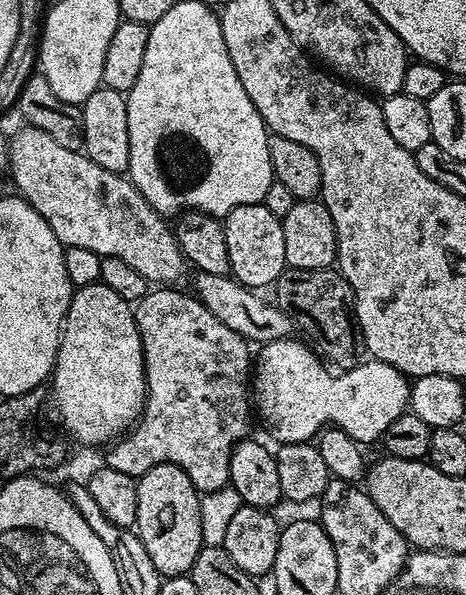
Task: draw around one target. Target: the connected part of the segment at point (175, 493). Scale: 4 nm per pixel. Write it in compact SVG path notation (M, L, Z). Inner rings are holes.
M157 464L152 466L143 476L137 477L138 497L136 498L136 522L134 528L140 542L144 542L144 550L148 550L148 558L152 558L152 566L156 566L158 575L163 578L184 576L189 573L196 562L196 554L204 547L200 530L200 493L192 486L192 478L180 470L180 466Z

